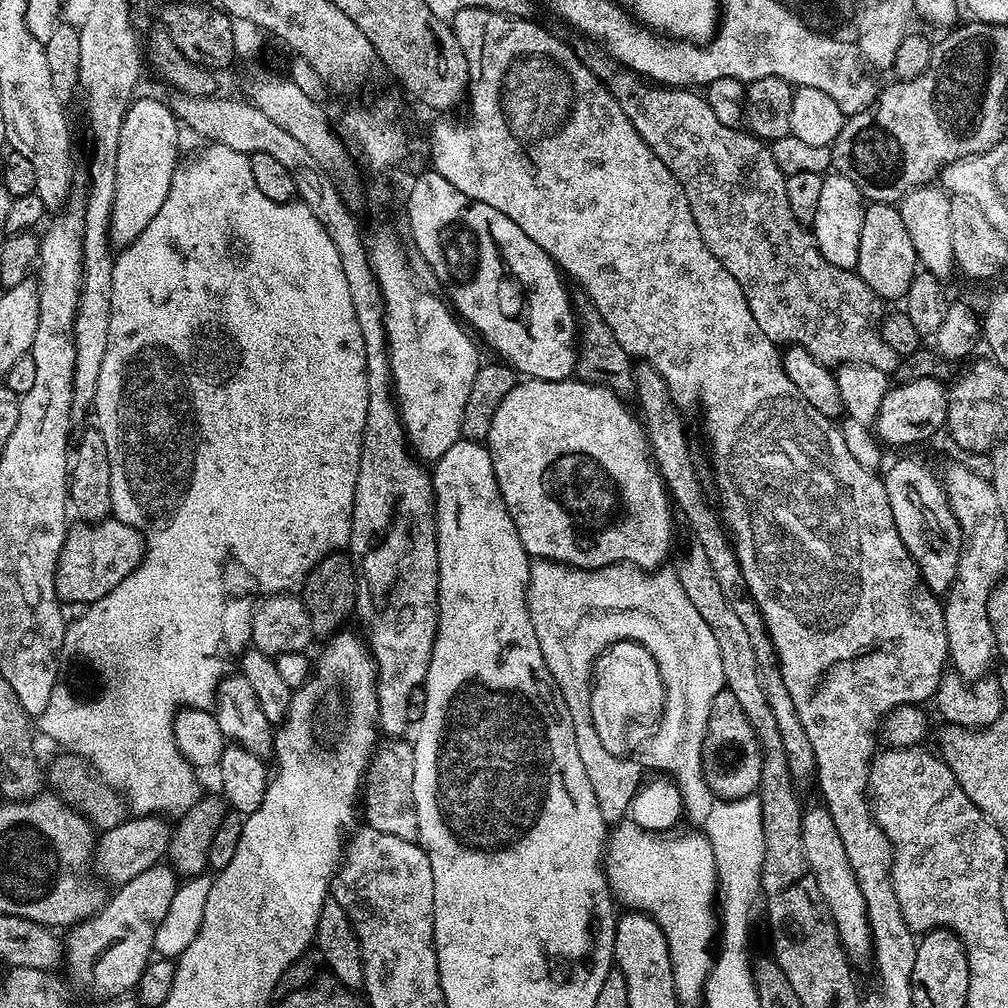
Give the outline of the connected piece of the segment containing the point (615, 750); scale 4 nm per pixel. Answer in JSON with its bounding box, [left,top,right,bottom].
[588,637,668,770]

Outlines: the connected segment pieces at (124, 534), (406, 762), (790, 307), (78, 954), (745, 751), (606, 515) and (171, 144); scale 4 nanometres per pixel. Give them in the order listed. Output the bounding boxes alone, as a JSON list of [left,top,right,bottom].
[[54,518,144,605],[362,738,418,840],[607,70,882,366],[62,863,177,998],[700,690,762,800],[486,378,674,570],[109,98,180,248]]

